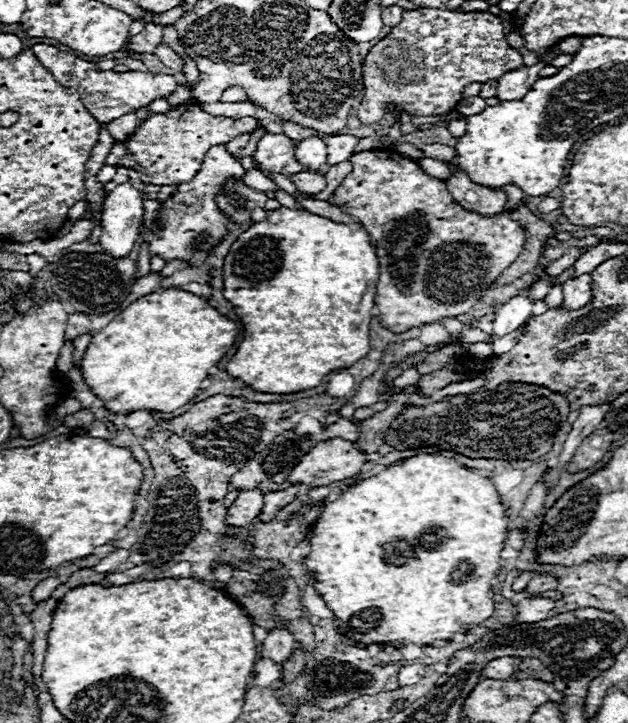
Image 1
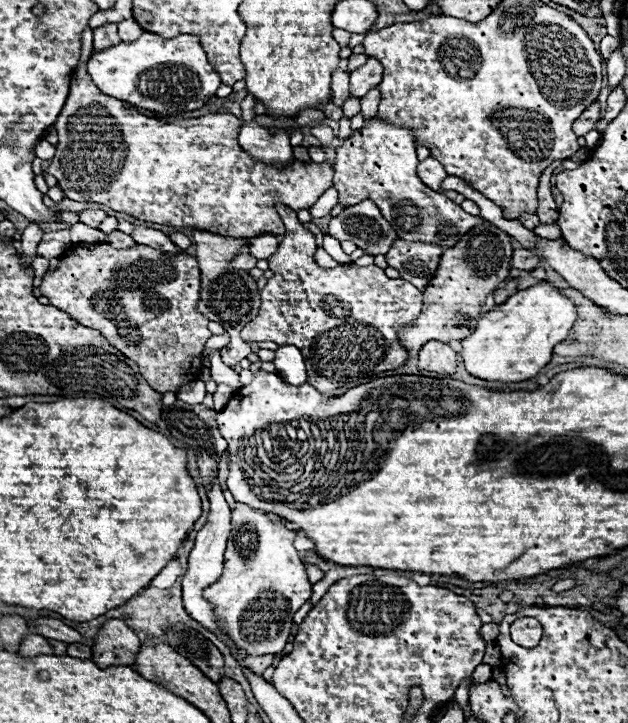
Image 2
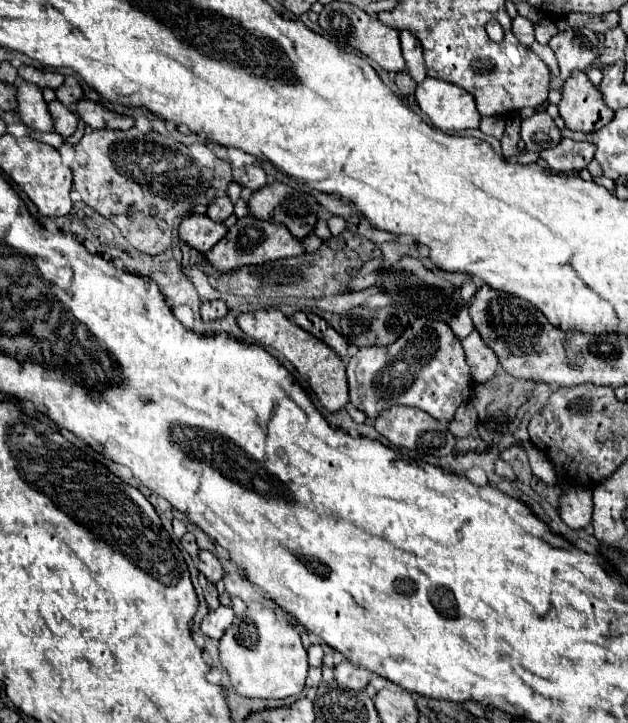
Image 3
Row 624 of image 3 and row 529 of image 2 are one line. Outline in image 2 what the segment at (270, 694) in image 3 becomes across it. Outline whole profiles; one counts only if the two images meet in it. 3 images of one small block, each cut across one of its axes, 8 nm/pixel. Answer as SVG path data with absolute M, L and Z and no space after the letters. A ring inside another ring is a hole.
M236 502L232 510L232 530L224 552L224 572L218 582L204 590L204 598L216 606L216 616L222 620L220 624L224 632L234 640L238 648L244 648L250 656L282 652L288 642L296 610L312 594L312 584L308 582L304 562L298 558L298 550L294 548L294 538L296 530L290 530L284 524L278 526L266 516L266 512L258 512L242 502Z

